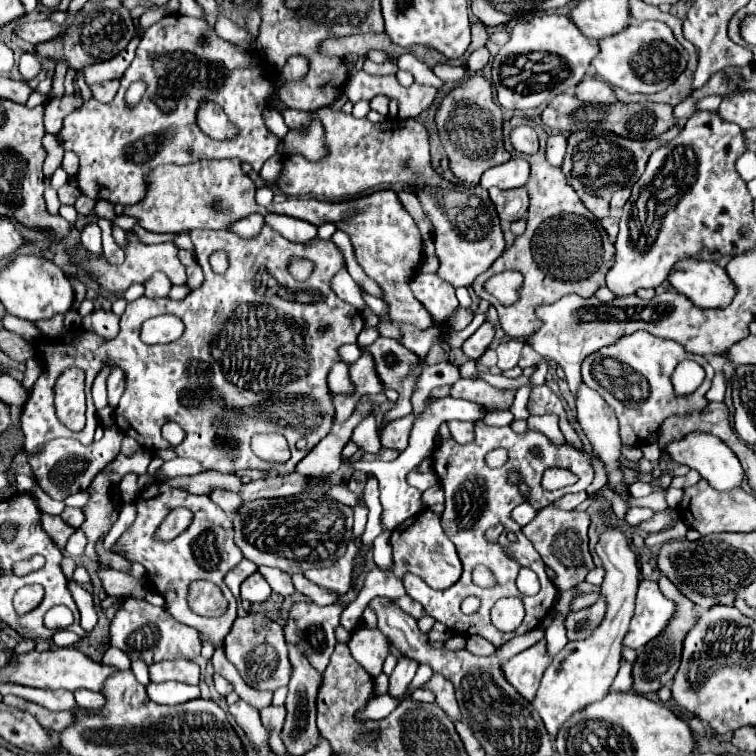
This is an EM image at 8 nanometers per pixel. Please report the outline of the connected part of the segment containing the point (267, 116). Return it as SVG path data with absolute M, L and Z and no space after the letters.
M266 107L266 111L264 111L264 123L266 123L266 127L268 127L274 135L278 135L278 137L282 137L282 139L284 139L284 135L288 133L288 127L286 127L282 115L280 115L276 109L272 109L272 107Z

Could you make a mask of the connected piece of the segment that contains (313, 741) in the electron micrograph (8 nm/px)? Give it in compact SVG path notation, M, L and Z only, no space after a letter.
M288 643L288 655L290 655L290 663L292 663L292 677L288 683L288 699L284 705L288 715L286 715L284 729L282 729L282 741L292 755L306 755L308 751L312 751L320 743L320 733L316 727L314 693L318 691L318 681L322 681L322 675L316 669L312 669L312 665L306 661L306 657L290 643Z

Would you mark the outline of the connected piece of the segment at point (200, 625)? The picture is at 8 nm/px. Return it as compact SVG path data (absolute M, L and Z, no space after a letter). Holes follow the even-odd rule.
M155 482L142 490L134 505L136 505L136 519L116 539L116 543L112 545L112 551L116 553L116 545L118 545L118 549L124 551L124 557L128 561L144 565L148 585L152 583L154 591L164 597L164 609L176 621L198 629L200 639L210 641L214 647L222 647L222 641L224 641L226 633L230 631L230 627L236 619L236 599L230 593L230 589L226 587L224 575L242 561L242 553L234 545L234 539L232 539L234 533L232 533L230 517L222 509L218 509L218 505L214 505L208 495L191 494L162 482ZM178 507L186 507L186 509L192 511L194 519L192 519L190 527L184 533L180 533L176 539L172 539L170 543L164 543L160 539L156 539L158 525L168 517L168 513L172 509L178 509ZM194 579L208 579L224 591L224 595L228 599L226 615L222 615L222 617L192 615L192 611L186 603L186 593L188 593L188 585Z

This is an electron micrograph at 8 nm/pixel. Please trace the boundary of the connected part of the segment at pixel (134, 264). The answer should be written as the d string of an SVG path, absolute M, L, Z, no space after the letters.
M130 237L130 247L126 249L126 261L122 265L110 265L106 263L104 257L90 257L82 247L80 247L80 263L84 269L90 269L96 275L96 281L114 293L122 293L126 291L132 283L144 283L154 271L164 271L170 281L174 285L184 285L186 283L186 273L184 273L184 265L178 259L176 247L172 243L160 243L160 245L142 245L138 243L136 237Z

